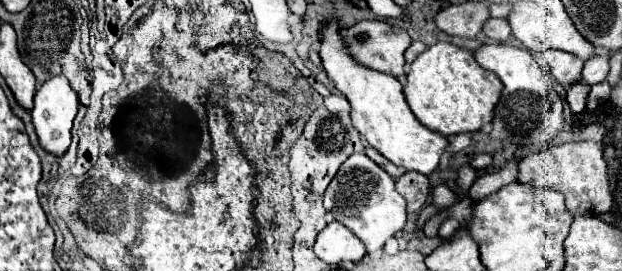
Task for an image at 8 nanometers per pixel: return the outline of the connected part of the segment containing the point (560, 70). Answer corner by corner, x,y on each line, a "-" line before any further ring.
546,49
540,53
540,57
542,57
544,65
548,67
548,71
554,75
554,79
560,81
562,85
568,85
568,83
574,83
580,79
584,61
578,59
576,55
570,55
570,53
558,51
558,49

